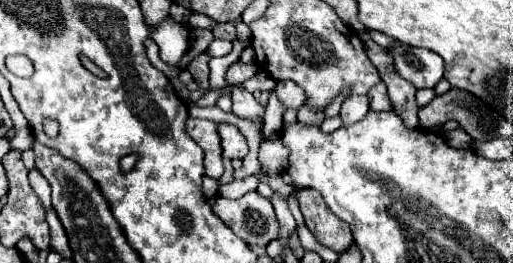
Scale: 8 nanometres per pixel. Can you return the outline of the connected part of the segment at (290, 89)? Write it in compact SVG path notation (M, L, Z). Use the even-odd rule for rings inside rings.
M279 82L279 86L275 88L275 94L279 102L285 106L285 110L289 108L299 110L303 106L303 90L299 90L295 82Z

